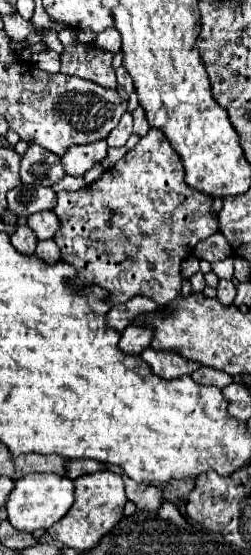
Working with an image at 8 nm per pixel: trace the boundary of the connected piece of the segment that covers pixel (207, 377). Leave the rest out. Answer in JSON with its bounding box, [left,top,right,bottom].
[191,367,233,389]

